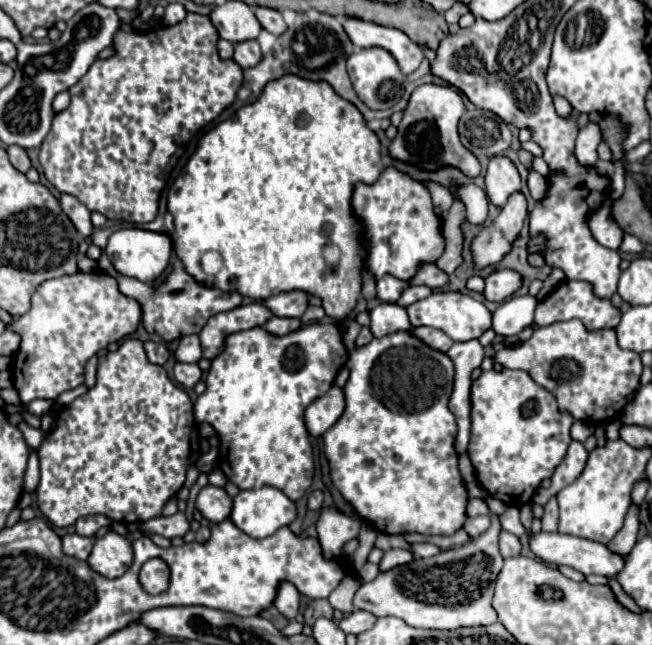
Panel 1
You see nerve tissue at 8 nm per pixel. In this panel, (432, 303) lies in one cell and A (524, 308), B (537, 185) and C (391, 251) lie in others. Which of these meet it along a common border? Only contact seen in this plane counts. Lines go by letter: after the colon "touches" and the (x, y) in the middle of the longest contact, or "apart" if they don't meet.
A: touches (491, 318)
B: apart
C: apart

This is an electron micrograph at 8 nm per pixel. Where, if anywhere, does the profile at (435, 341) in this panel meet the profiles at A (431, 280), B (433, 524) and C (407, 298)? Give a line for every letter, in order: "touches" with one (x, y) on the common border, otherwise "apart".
A: apart
B: touches (426, 344)
C: apart

